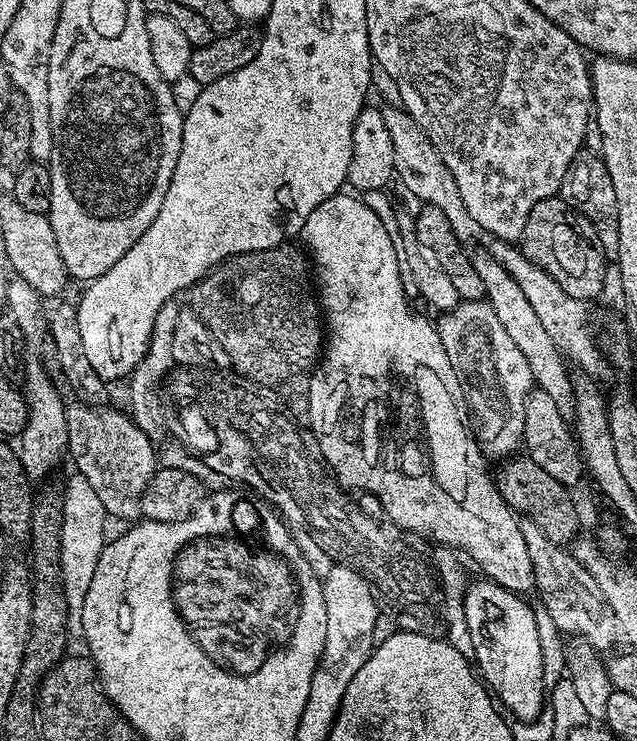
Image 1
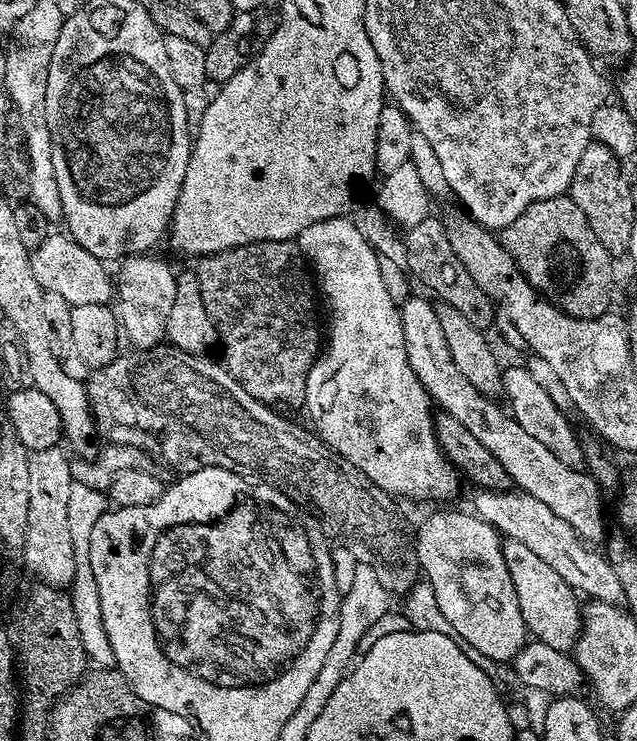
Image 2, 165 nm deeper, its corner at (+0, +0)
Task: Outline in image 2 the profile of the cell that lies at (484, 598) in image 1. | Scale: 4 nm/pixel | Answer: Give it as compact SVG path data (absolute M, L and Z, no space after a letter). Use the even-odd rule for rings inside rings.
M468 512L434 513L421 526L420 533L414 536L416 557L423 579L433 586L439 609L453 626L456 636L467 647L474 647L486 658L512 662L526 643L522 606L518 606L518 594L514 594L514 581L506 566L501 535L487 521Z

